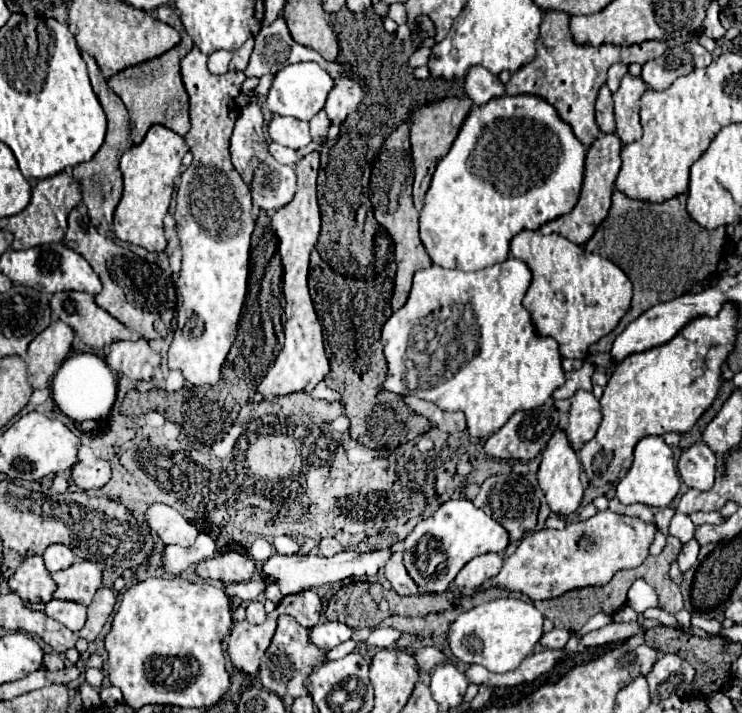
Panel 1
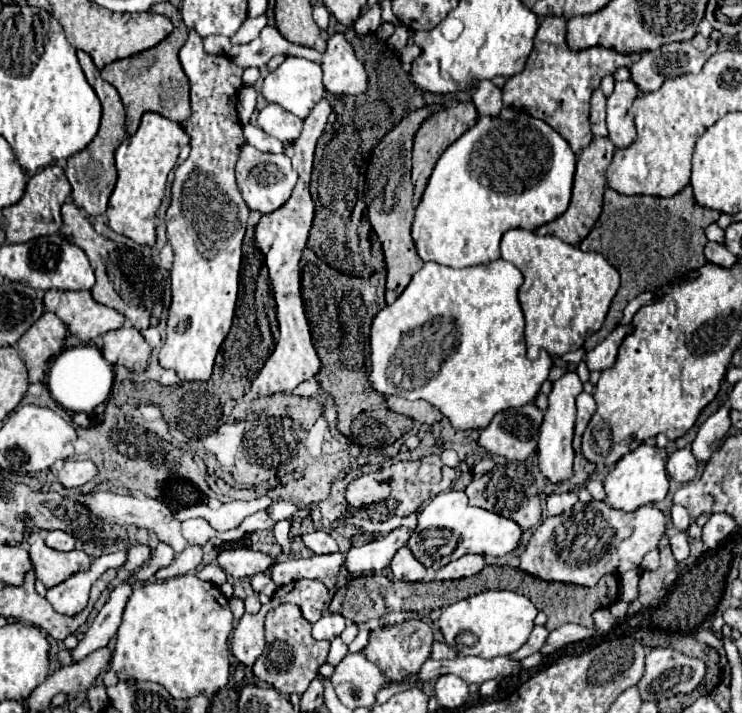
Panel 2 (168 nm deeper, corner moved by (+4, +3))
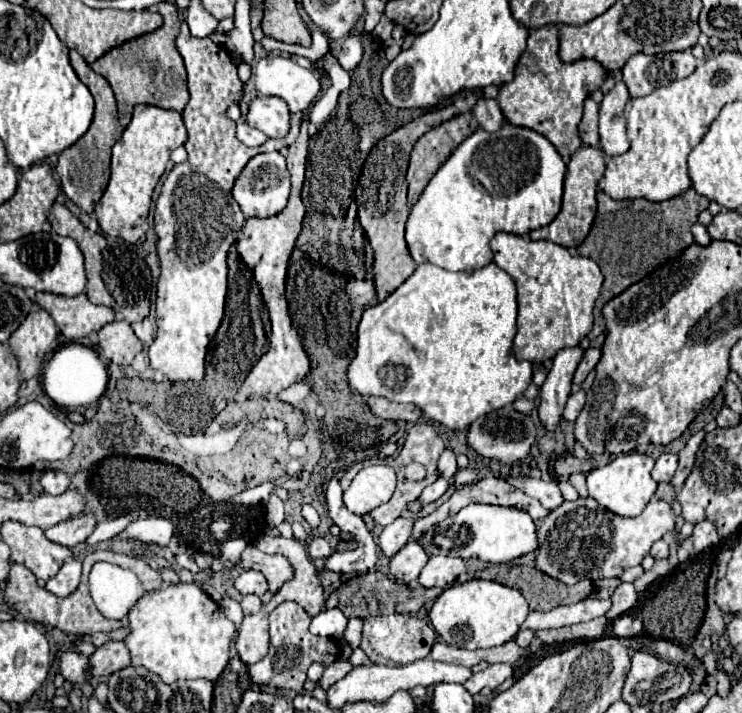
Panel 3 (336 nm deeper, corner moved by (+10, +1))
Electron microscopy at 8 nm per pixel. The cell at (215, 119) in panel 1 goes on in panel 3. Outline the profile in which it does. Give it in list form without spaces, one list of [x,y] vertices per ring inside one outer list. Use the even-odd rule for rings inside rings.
[[[182,21],[176,47],[184,59],[190,89],[190,101],[182,111],[188,129],[188,141],[184,143],[188,159],[174,165],[156,201],[154,231],[158,235],[162,273],[156,285],[158,335],[148,355],[152,369],[162,371],[170,381],[202,381],[208,343],[224,319],[228,249],[238,239],[238,231],[246,221],[230,193],[232,183],[254,155],[280,151],[293,144],[300,133],[302,115],[291,114],[290,130],[284,139],[268,139],[262,147],[254,149],[246,147],[236,137],[234,121],[226,117],[226,109],[242,99],[244,87],[228,51],[214,45],[210,37],[192,37],[186,21]]]

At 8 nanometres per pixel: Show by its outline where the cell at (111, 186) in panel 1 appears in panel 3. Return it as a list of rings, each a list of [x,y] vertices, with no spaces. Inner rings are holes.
[[[76,49],[70,51],[70,63],[72,63],[78,79],[90,89],[90,93],[96,101],[96,111],[94,111],[94,121],[92,121],[88,133],[84,137],[80,137],[80,141],[76,141],[76,145],[72,145],[72,147],[64,149],[64,153],[60,153],[56,173],[60,177],[60,185],[62,185],[62,191],[66,197],[70,201],[74,201],[84,213],[92,213],[96,203],[100,201],[100,197],[106,191],[106,185],[110,179],[110,149],[122,137],[122,129],[118,123],[116,99],[114,99],[114,93],[112,87],[108,85],[108,81],[104,77],[96,75]]]

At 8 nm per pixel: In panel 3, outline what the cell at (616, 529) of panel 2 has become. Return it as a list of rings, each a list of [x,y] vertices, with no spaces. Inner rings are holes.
[[[592,497],[564,501],[538,523],[540,547],[536,549],[536,569],[566,585],[576,585],[584,579],[620,577],[628,567],[640,565],[652,543],[672,529],[674,513],[666,501],[652,499],[642,515],[632,519],[614,515]]]

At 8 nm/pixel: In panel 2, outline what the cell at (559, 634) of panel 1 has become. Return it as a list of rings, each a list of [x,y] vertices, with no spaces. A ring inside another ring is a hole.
[[[534,627],[528,641],[514,653],[510,653],[510,659],[524,659],[536,651],[540,651],[540,647],[546,643],[546,637],[548,637],[548,629],[546,627]]]

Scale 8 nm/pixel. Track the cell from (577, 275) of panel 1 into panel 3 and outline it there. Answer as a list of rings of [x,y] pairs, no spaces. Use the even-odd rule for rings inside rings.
[[[496,233],[490,247],[494,251],[494,263],[514,279],[518,289],[518,333],[514,337],[516,359],[540,363],[544,359],[552,359],[564,347],[576,347],[592,329],[592,309],[604,281],[600,267],[592,259],[574,255],[552,241],[532,241],[514,233]]]

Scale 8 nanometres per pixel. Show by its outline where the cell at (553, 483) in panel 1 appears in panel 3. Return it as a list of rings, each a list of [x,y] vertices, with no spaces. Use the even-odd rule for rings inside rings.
[[[572,347],[560,349],[560,353],[554,357],[554,365],[540,389],[540,407],[538,407],[538,417],[546,431],[560,429],[562,411],[572,389],[572,377],[582,355],[584,351],[580,347]]]

